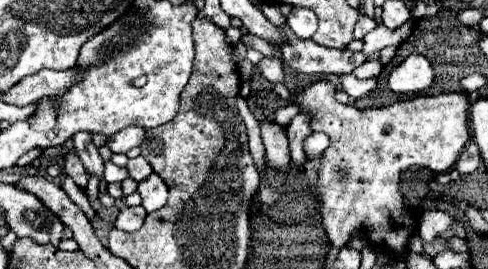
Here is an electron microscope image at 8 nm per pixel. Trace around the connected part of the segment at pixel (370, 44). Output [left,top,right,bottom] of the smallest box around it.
[363,24,411,56]

